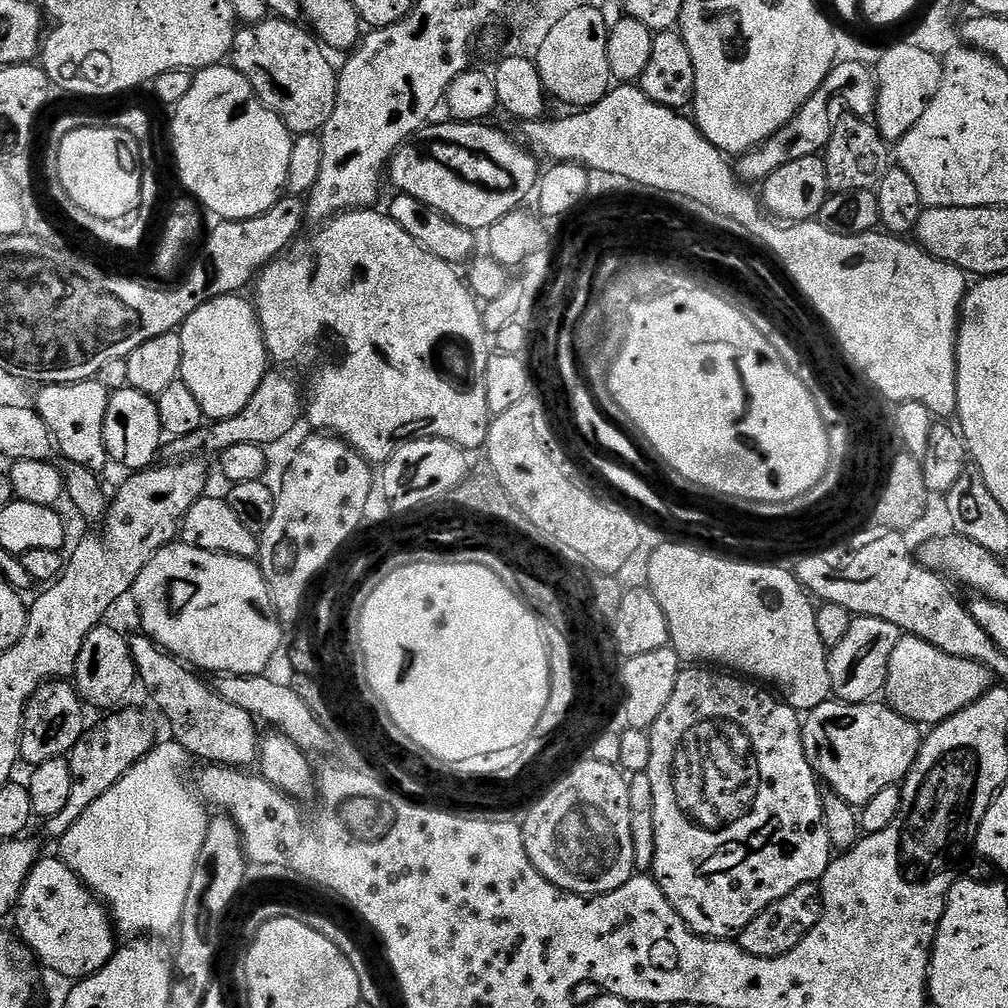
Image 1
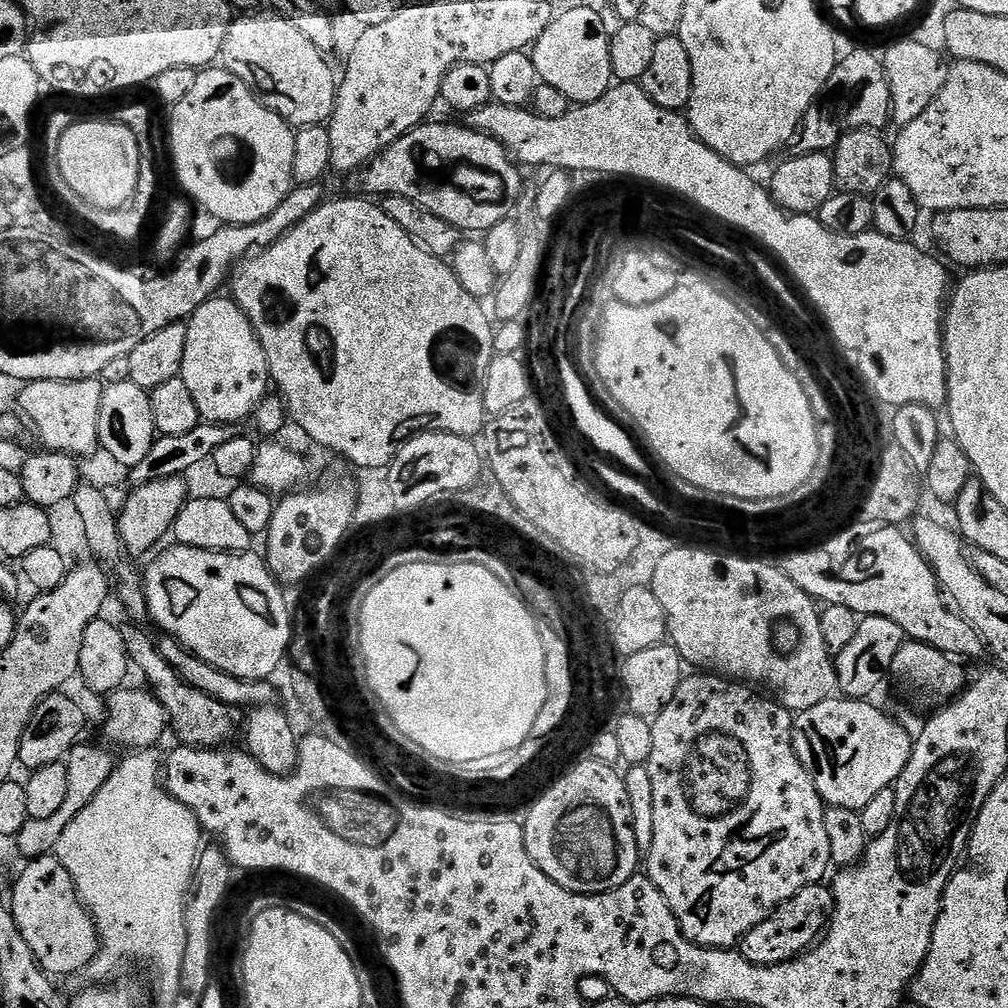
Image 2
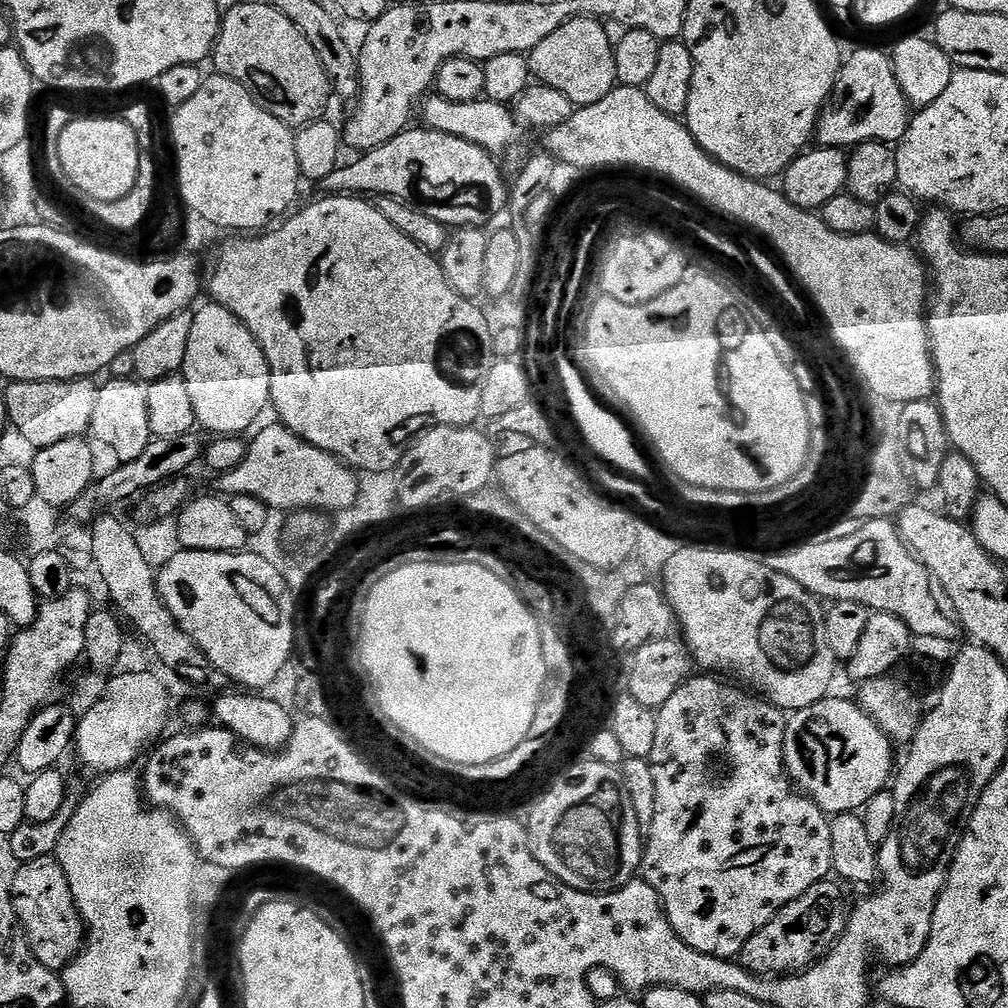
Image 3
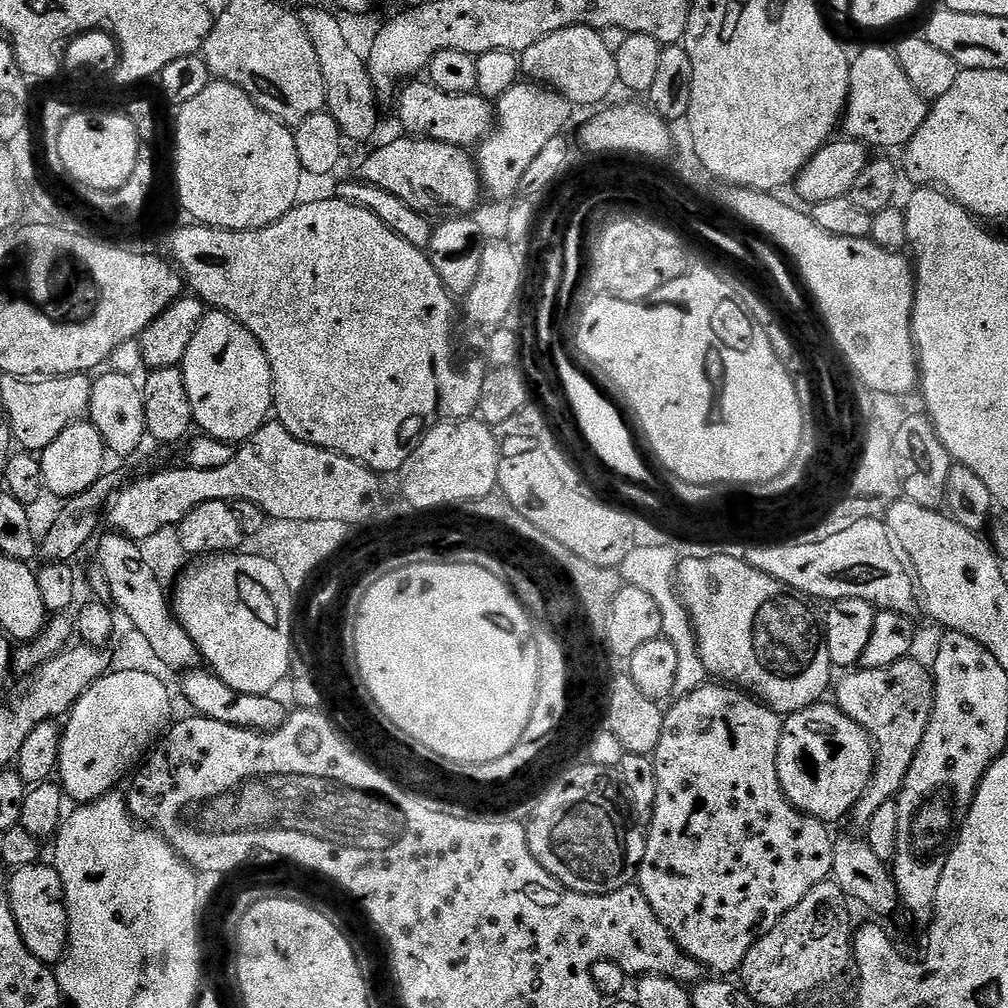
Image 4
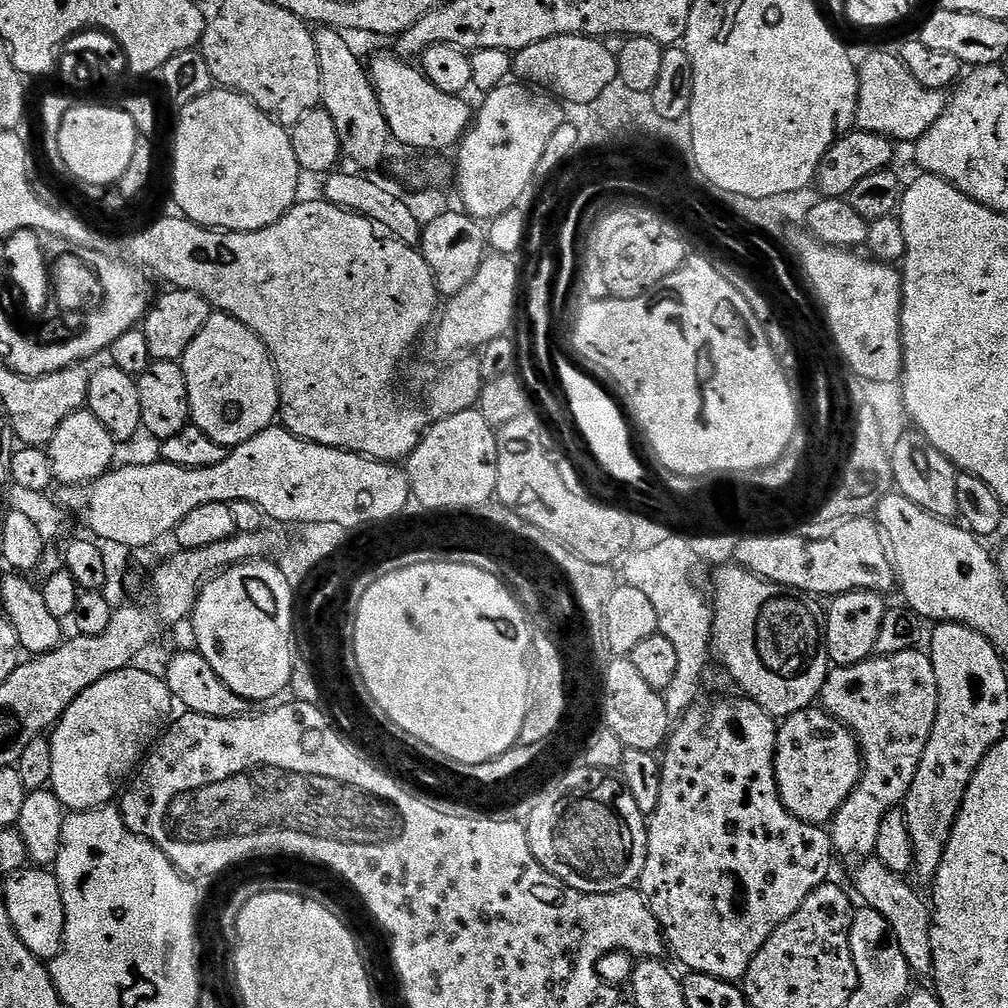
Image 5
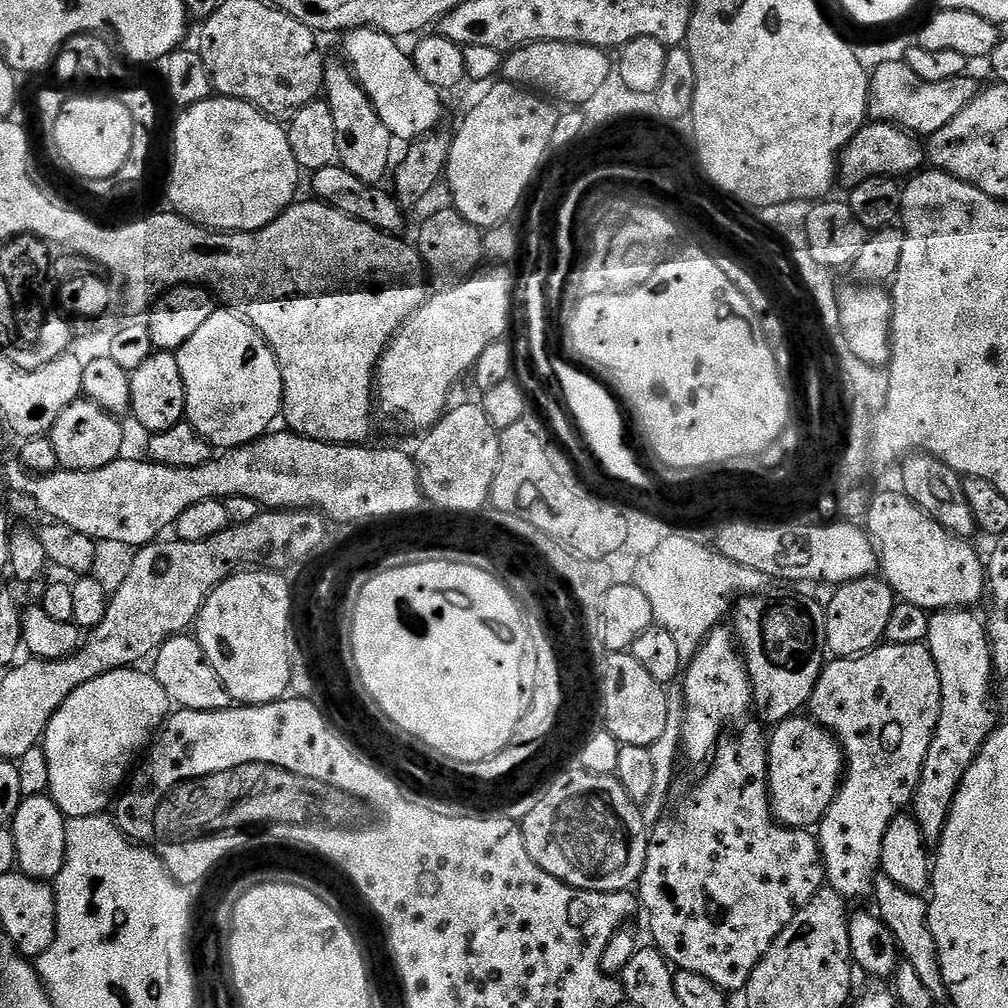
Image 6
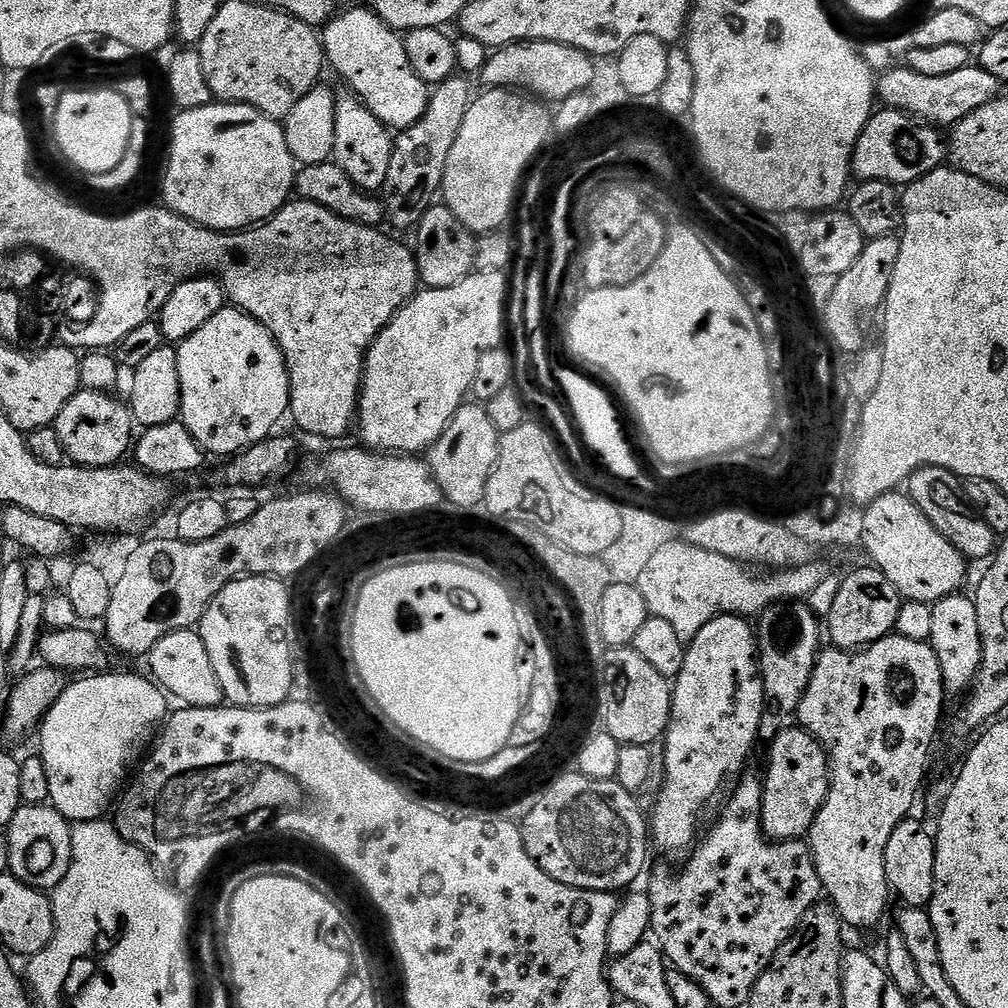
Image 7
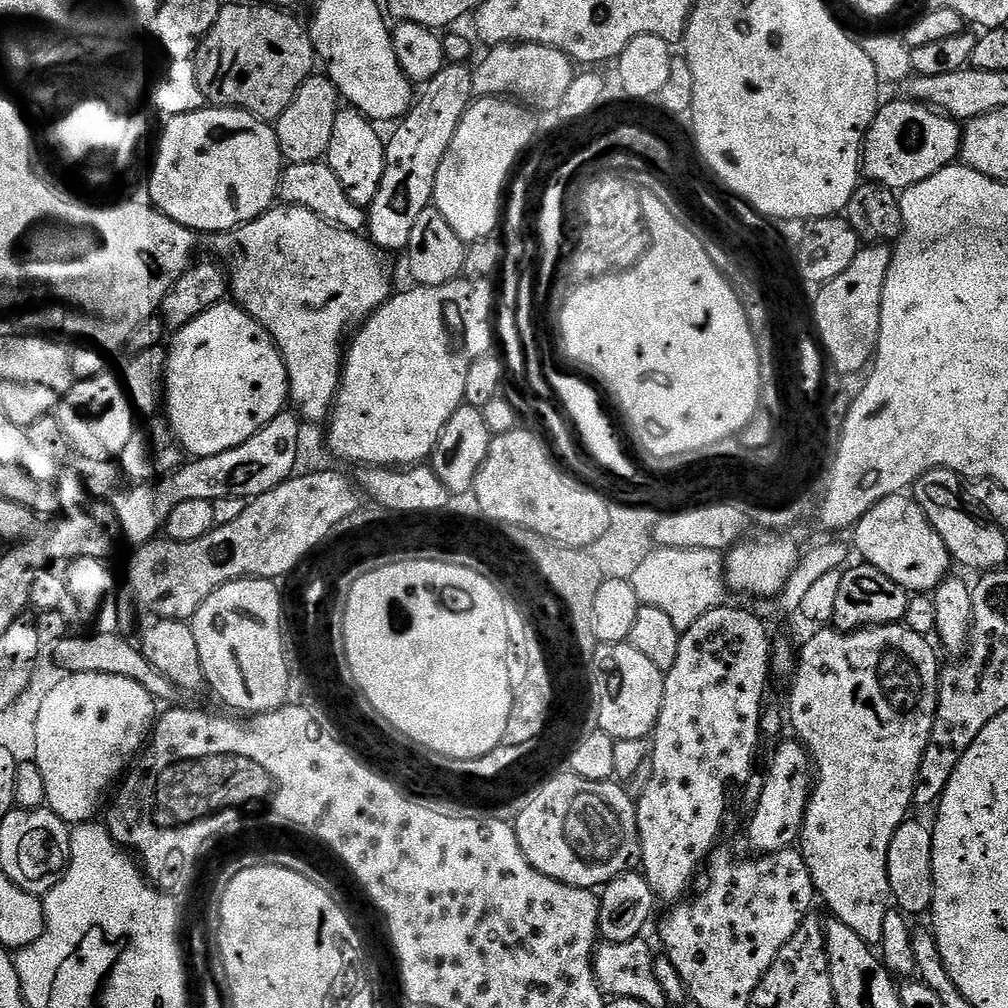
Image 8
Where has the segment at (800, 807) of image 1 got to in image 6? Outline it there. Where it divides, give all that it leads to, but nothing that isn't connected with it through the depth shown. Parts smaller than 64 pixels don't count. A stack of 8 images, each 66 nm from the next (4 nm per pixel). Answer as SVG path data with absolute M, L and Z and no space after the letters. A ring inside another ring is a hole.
M748 722L739 729L740 736L733 740L725 739L717 747L710 763L707 765L708 773L696 784L696 789L692 792L692 801L681 810L680 816L665 818L657 822L651 829L650 839L648 841L648 853L644 869L638 881L638 900L648 911L648 928L652 931L651 943L660 949L660 953L668 959L669 965L675 966L681 972L693 972L702 974L714 986L729 994L739 993L746 985L754 966L762 962L766 950L790 926L790 922L818 894L820 888L825 887L826 877L824 874L824 859L820 853L820 841L807 828L785 828L781 826L776 817L772 815L772 800L768 797L768 742L769 737L758 725Z

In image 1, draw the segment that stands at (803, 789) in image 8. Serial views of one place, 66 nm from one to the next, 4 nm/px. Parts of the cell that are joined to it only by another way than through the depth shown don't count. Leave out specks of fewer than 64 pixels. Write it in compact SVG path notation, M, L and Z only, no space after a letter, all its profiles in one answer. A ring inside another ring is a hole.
M830 698L802 720L802 746L810 766L831 791L854 806L870 802L886 786L899 785L914 766L921 743L921 725L907 720L884 702L848 704Z

